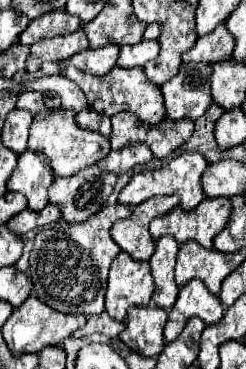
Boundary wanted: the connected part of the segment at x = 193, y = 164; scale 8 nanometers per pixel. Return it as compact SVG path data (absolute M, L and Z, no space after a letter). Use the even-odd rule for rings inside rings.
M184 153L184 155L178 155L176 159L172 159L172 163L160 167L160 169L154 169L154 171L140 171L140 173L134 173L134 177L130 179L130 183L120 191L118 195L118 201L122 205L128 205L128 207L136 207L140 205L142 201L150 199L150 197L156 197L156 195L178 195L180 197L180 205L184 211L192 211L194 207L198 207L204 199L204 191L202 191L202 173L204 169L208 167L208 161L198 155L198 153Z

